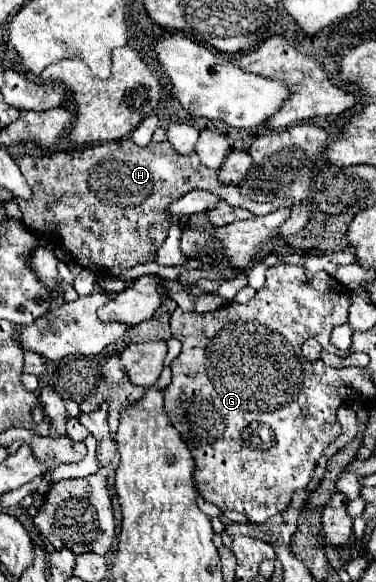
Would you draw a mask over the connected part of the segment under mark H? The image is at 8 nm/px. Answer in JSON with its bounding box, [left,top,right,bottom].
[17,139,295,275]

